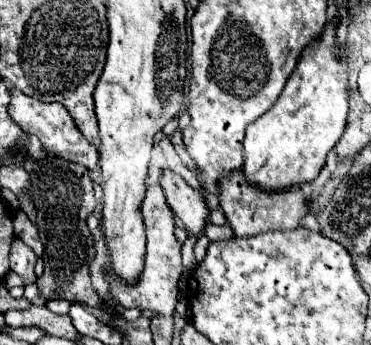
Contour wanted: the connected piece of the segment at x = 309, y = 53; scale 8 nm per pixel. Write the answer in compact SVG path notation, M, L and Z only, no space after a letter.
M324 37L316 39L306 51L302 53L294 73L290 75L284 91L280 93L274 107L264 113L260 119L250 123L246 127L246 139L244 139L244 177L248 183L260 187L262 191L284 191L308 181L314 181L320 173L320 169L326 163L328 153L336 147L340 141L344 129L346 129L346 113L348 113L348 75L346 67L348 63L338 59L344 55L346 45L326 45Z

